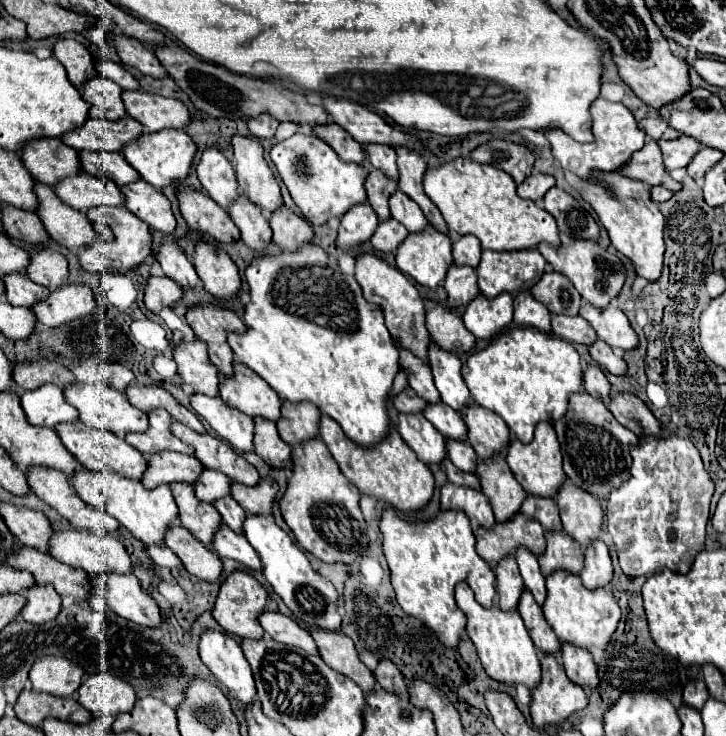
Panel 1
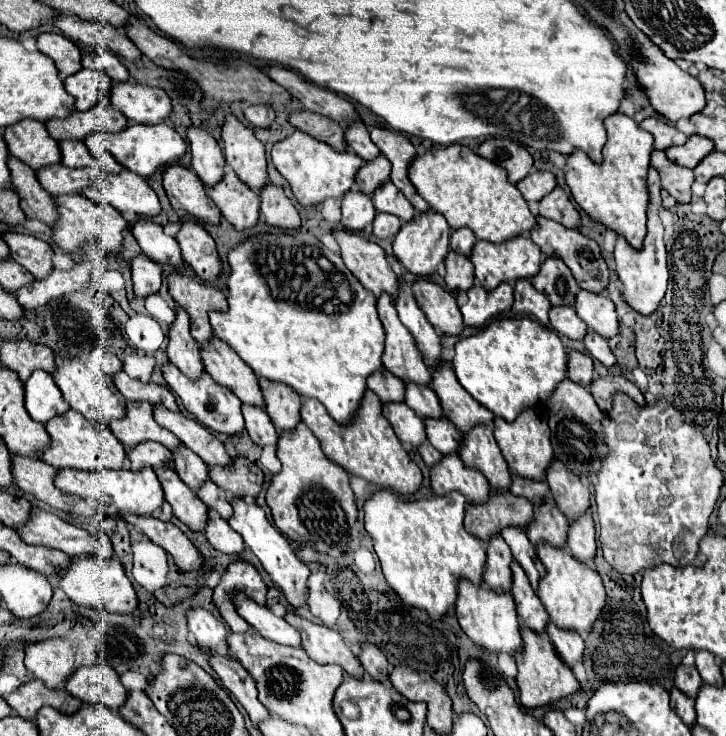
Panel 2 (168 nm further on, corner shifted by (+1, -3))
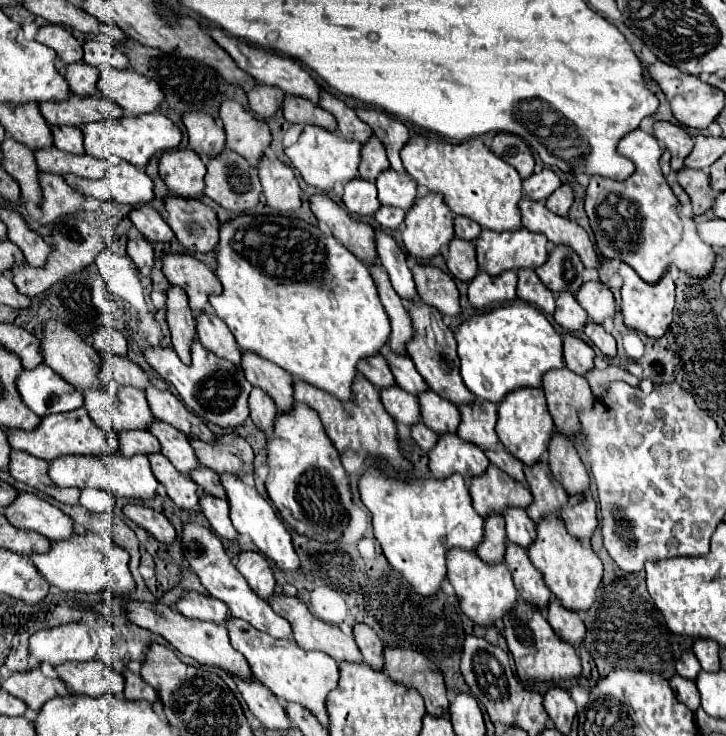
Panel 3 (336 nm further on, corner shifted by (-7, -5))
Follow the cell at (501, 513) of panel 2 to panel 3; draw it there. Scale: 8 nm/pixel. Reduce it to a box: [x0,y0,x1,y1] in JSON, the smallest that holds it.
[470,464,532,516]

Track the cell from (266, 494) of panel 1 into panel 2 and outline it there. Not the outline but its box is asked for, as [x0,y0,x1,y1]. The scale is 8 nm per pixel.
[210,458,264,500]

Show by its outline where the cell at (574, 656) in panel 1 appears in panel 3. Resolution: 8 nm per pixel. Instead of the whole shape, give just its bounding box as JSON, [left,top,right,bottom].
[546,598,586,646]

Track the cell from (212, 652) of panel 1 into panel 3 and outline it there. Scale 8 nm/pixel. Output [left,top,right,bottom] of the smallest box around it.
[176,592,228,622]

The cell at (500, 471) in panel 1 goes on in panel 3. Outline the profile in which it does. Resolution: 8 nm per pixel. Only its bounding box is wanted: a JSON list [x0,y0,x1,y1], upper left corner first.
[458,398,500,450]

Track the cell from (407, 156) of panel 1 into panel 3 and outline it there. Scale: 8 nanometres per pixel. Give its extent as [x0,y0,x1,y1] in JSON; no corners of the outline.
[356,108,410,174]

